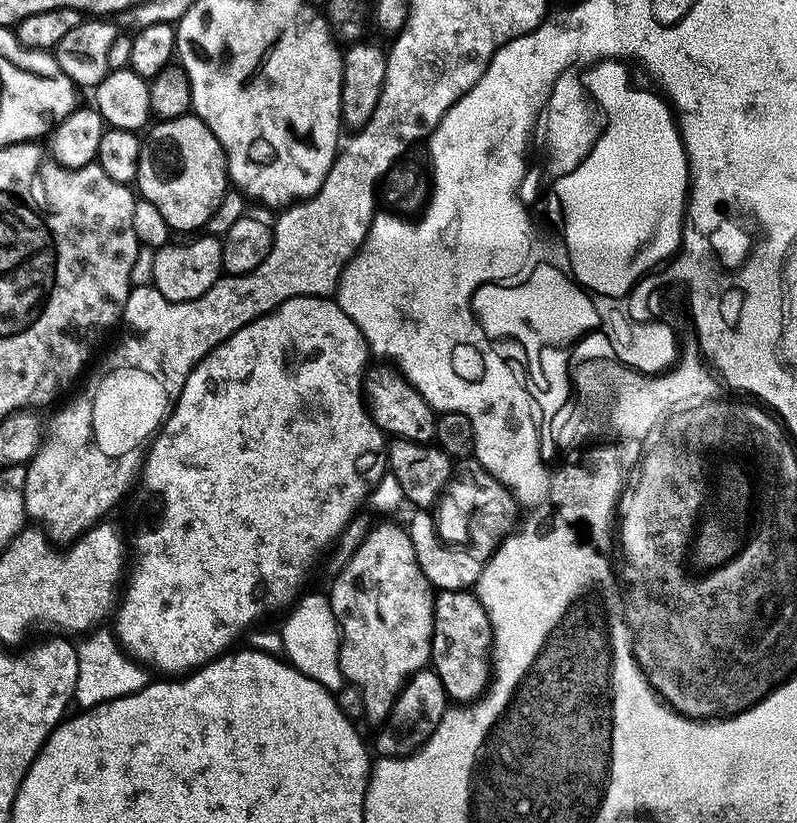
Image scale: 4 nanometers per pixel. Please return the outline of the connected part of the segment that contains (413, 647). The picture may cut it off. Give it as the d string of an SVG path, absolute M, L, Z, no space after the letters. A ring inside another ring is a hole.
M376 524L369 527L363 542L345 568L335 573L330 591L333 614L340 627L340 666L345 681L360 688L364 695L364 715L370 721L382 722L390 714L392 703L408 677L419 672L432 658L434 602L432 583L422 574L410 542L407 527Z

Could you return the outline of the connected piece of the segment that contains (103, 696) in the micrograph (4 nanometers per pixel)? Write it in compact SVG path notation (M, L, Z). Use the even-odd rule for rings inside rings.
M93 631L79 643L76 650L78 658L78 682L76 683L75 703L81 709L93 708L111 700L134 694L150 683L149 669L141 661L133 658L122 647L119 639L111 631Z

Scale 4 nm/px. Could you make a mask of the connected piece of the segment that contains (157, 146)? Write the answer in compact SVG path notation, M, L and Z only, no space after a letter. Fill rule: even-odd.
M189 114L153 123L146 135L140 145L138 174L134 181L138 192L140 187L139 195L154 202L173 233L192 234L203 229L230 190L228 155L218 138L214 138L214 130Z

